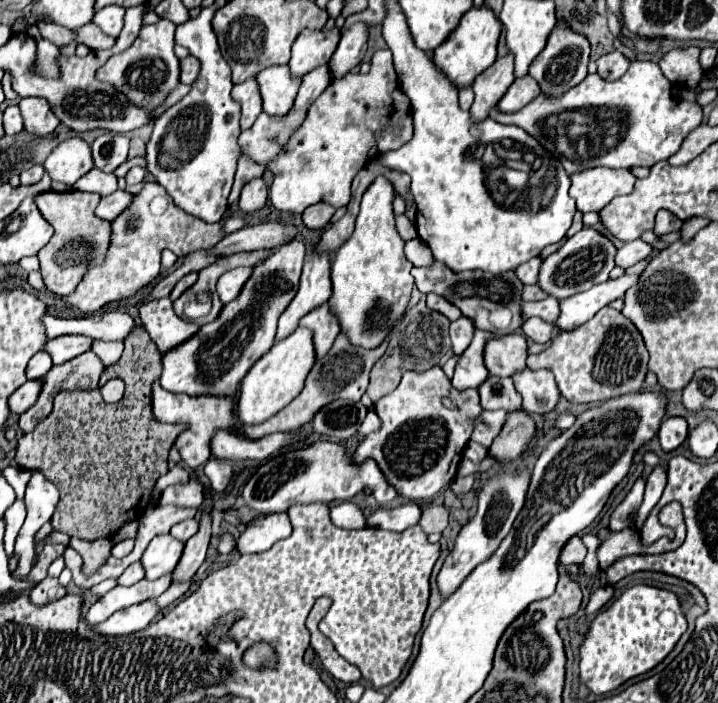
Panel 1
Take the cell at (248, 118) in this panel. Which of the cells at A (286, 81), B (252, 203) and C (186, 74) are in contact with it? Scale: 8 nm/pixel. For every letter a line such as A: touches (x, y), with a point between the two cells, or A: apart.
A: touches (259, 92)
B: apart
C: apart

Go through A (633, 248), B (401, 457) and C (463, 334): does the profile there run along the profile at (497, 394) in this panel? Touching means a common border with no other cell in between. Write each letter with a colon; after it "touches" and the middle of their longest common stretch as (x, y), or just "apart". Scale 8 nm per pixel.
A: apart
B: touches (479, 399)
C: apart

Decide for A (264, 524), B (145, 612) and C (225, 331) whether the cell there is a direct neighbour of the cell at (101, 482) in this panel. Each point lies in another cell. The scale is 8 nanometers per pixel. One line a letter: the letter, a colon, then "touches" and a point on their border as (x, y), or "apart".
A: apart
B: apart
C: touches (161, 368)

